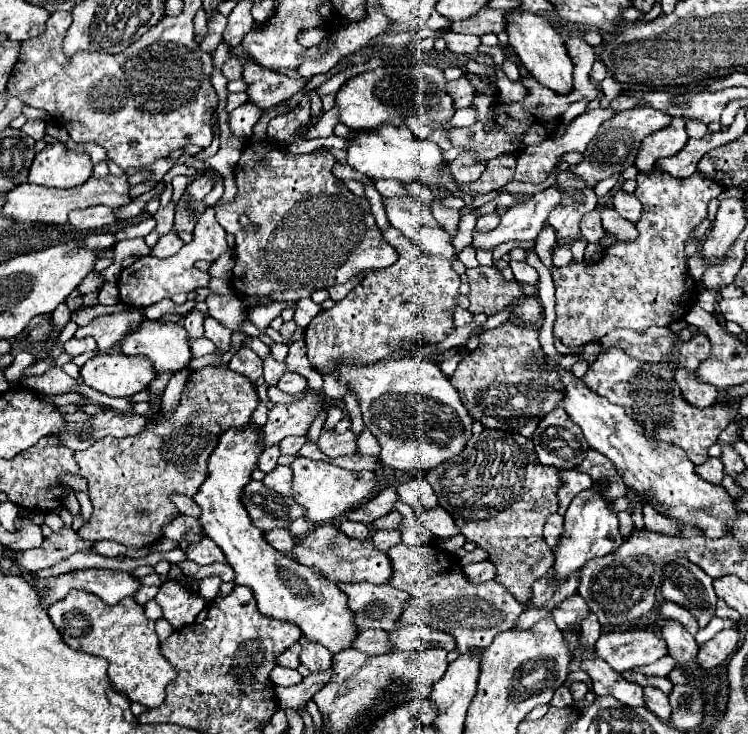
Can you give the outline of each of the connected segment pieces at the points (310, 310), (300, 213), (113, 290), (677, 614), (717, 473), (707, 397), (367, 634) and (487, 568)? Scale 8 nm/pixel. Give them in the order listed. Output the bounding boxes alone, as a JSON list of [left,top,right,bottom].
[[294,297,320,327],[216,141,398,297],[99,284,120,306],[660,601,698,635],[696,459,724,485],[676,371,718,409],[350,629,388,655],[464,561,496,581]]

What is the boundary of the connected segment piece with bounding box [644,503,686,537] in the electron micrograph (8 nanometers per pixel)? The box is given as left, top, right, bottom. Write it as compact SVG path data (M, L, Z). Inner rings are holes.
M652 503L644 505L644 523L646 523L646 529L662 533L662 535L670 535L670 537L680 537L682 531L678 527L686 527L684 523L668 519L666 515L658 513Z

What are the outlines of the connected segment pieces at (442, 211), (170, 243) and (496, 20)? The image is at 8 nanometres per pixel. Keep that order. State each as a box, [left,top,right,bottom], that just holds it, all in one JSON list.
[[432,191,460,235],[152,231,184,259],[452,9,506,35]]

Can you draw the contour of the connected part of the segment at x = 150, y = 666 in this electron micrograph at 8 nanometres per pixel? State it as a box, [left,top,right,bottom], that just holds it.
[48,589,176,709]

